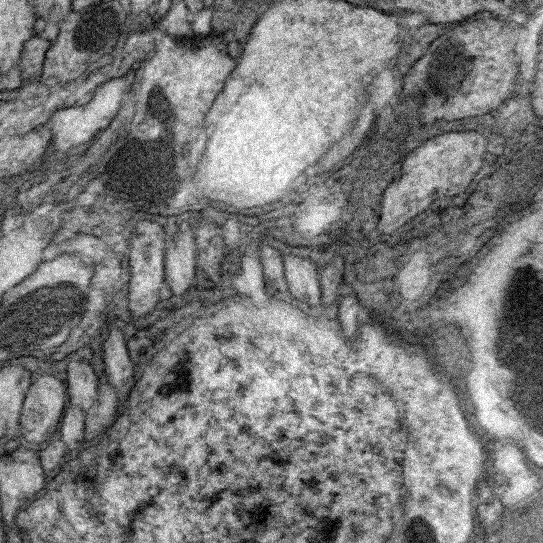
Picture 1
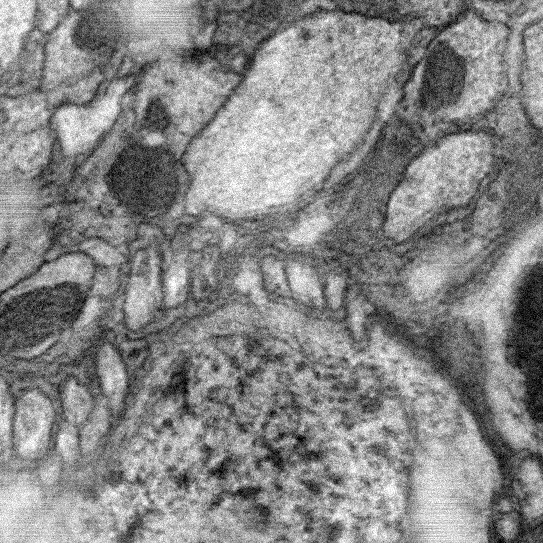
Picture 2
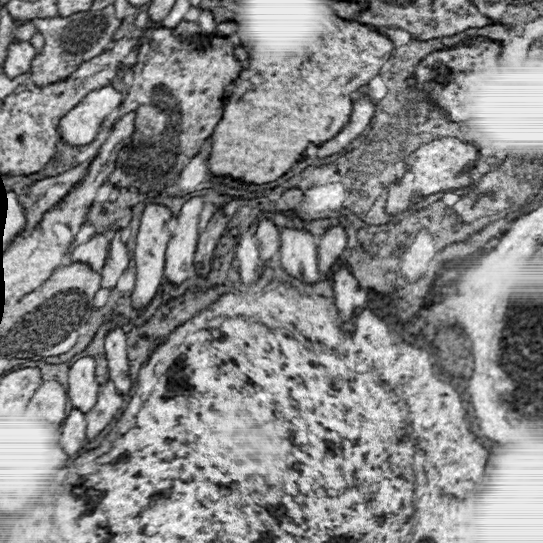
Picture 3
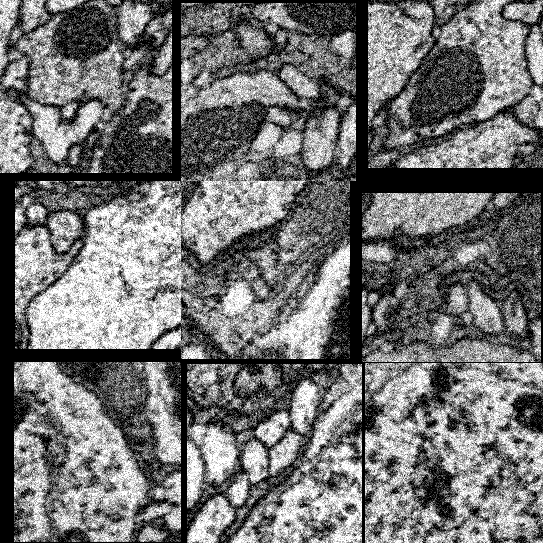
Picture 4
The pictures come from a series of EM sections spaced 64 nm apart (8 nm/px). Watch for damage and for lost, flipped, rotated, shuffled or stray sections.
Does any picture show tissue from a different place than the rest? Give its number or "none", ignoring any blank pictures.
none

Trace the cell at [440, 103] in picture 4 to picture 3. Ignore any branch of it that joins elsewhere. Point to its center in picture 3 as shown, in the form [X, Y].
[464, 82]

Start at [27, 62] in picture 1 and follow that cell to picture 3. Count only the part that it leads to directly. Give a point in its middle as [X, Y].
[20, 55]

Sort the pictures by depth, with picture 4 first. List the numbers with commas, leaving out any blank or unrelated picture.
4, 2, 1, 3

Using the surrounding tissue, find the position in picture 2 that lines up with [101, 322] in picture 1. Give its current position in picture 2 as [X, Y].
[94, 323]

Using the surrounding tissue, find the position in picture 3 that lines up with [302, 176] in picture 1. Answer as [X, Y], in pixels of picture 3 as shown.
[302, 166]

